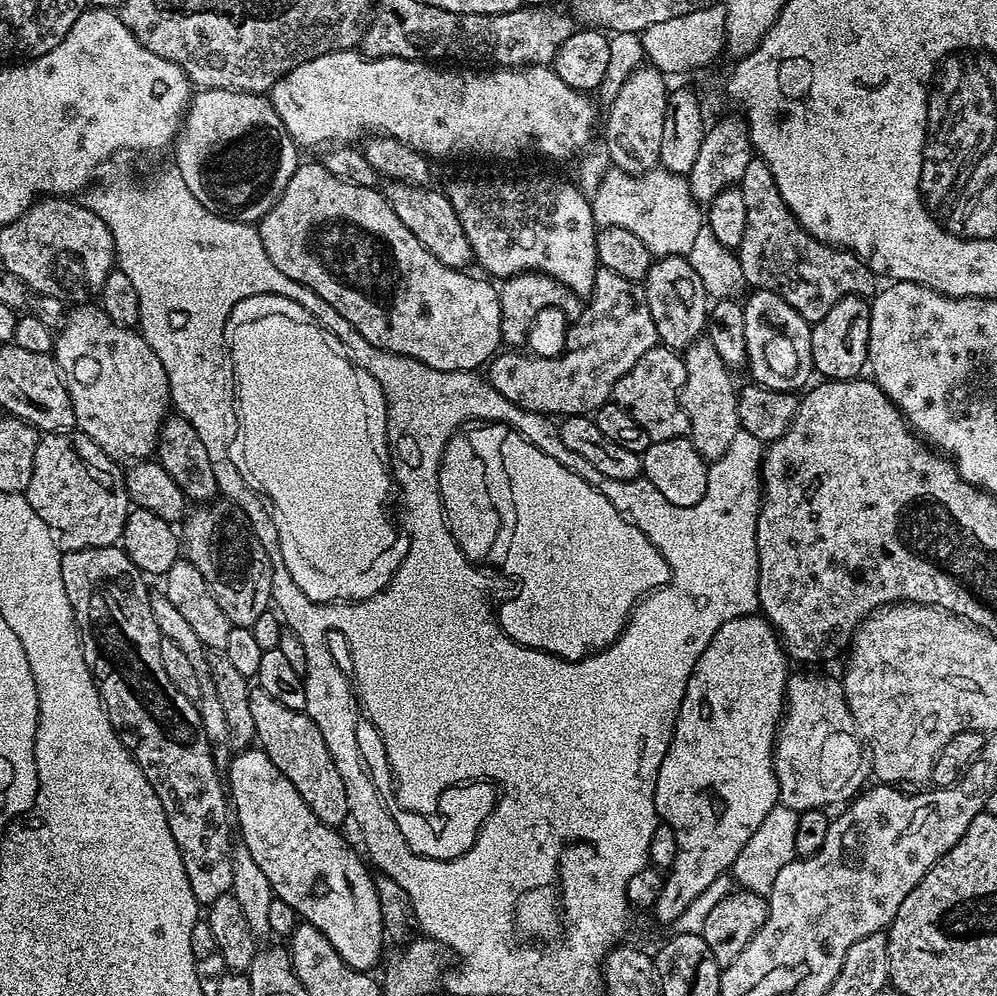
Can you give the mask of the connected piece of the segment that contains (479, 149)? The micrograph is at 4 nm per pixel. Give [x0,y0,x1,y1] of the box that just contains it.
[270,51,592,160]

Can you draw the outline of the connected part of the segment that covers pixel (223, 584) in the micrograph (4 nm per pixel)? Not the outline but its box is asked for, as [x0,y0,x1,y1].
[182,502,272,629]

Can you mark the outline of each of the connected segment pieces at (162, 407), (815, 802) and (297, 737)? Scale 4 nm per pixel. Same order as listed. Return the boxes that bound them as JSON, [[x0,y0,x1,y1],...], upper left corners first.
[[54,302,170,462],[773,673,871,813],[250,686,349,829]]

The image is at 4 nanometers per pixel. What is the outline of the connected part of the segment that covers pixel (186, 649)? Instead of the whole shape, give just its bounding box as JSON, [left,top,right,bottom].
[150,592,234,776]

